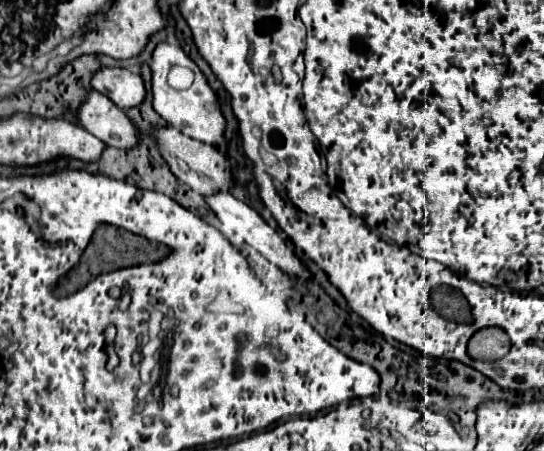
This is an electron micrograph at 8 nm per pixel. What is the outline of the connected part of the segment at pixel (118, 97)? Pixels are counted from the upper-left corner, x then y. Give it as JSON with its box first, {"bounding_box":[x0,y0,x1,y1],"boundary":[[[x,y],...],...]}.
{"bounding_box":[92,68,144,110],"boundary":[[[100,68],[92,76],[92,88],[100,94],[108,96],[116,106],[122,110],[138,106],[144,100],[144,82],[138,74],[126,70],[126,68]]]}

